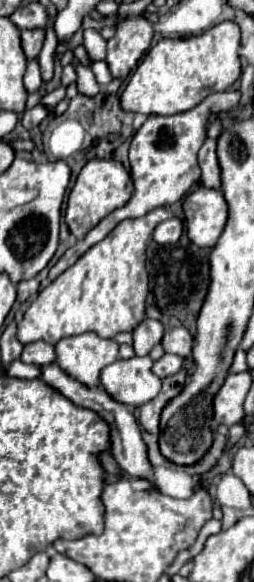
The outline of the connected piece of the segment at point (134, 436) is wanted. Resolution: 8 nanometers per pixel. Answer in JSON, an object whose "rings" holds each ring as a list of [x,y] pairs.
{"rings":[[[52,362],[50,366],[42,366],[42,380],[46,384],[50,384],[52,388],[56,388],[60,394],[64,394],[68,400],[72,400],[76,406],[82,406],[82,408],[90,408],[94,412],[98,412],[112,428],[112,456],[116,458],[116,462],[120,464],[120,468],[130,476],[130,478],[146,478],[150,480],[152,484],[154,482],[154,476],[152,476],[152,466],[150,466],[150,460],[148,460],[148,454],[146,454],[146,444],[142,442],[142,436],[140,436],[140,428],[138,428],[138,422],[136,418],[126,410],[124,404],[116,402],[114,398],[110,398],[110,394],[106,394],[104,388],[88,388],[88,386],[82,386],[78,380],[70,378],[56,362]]]}

